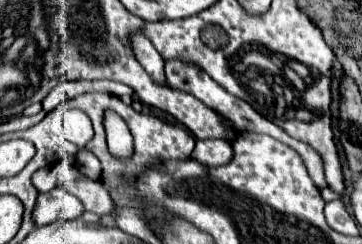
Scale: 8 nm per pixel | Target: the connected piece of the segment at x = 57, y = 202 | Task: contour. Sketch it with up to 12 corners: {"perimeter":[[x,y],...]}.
{"perimeter":[[63,188],[37,196],[33,222],[75,220],[83,204]]}

